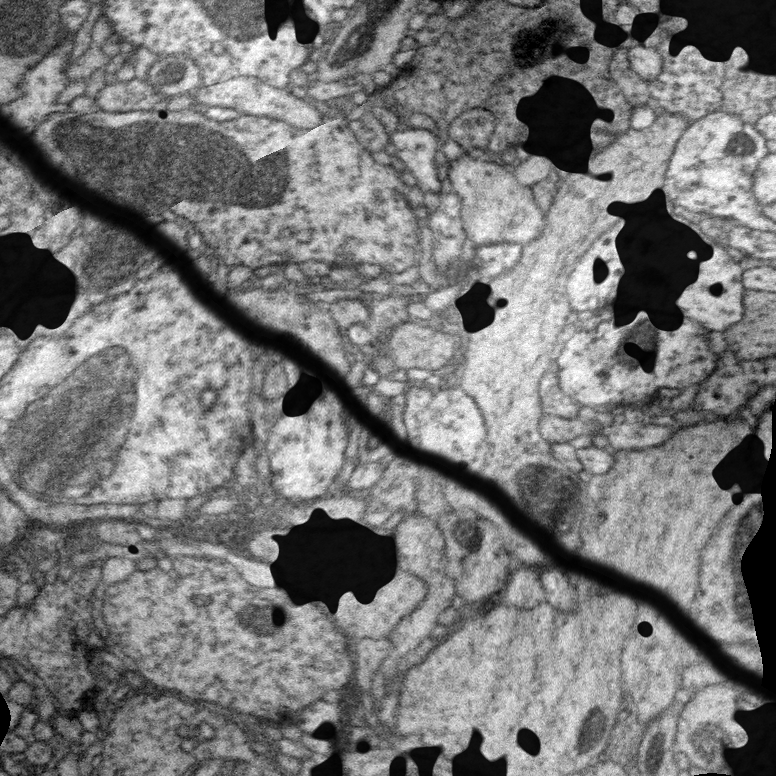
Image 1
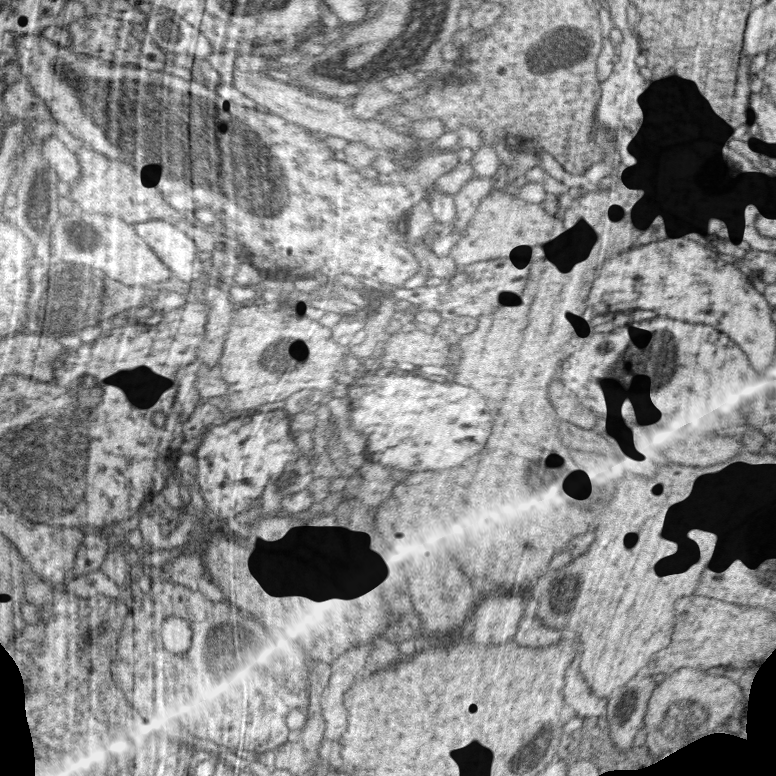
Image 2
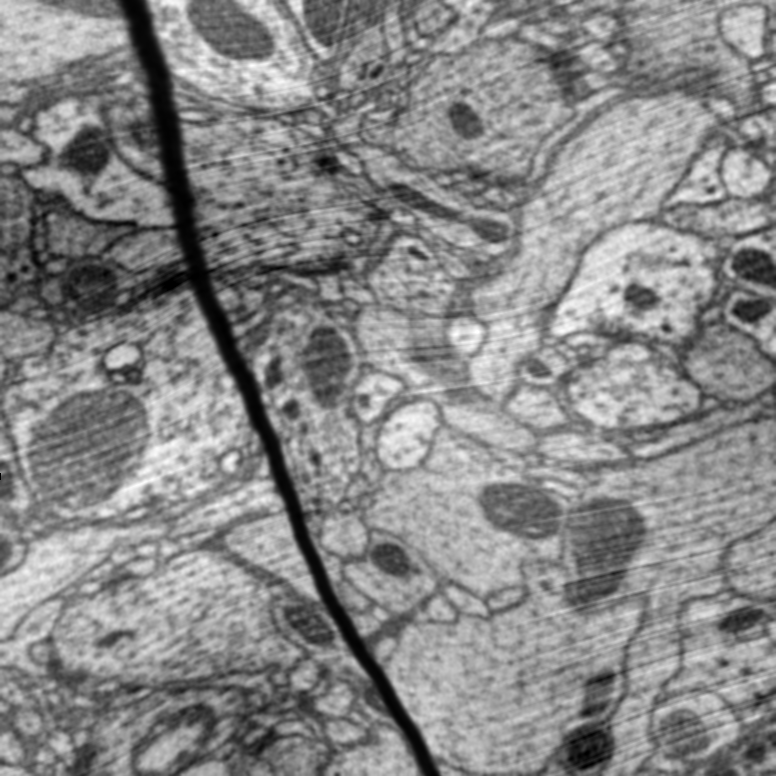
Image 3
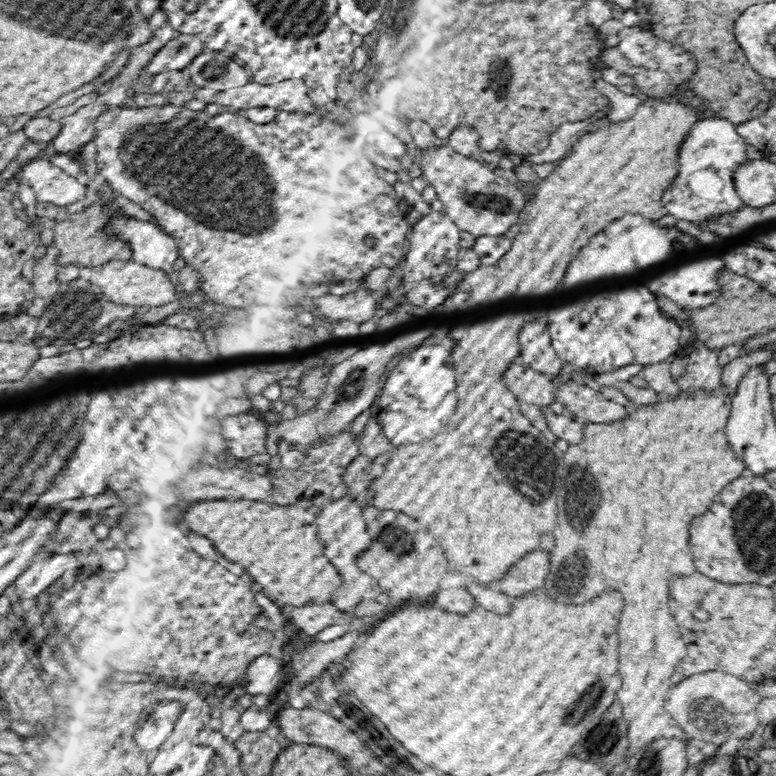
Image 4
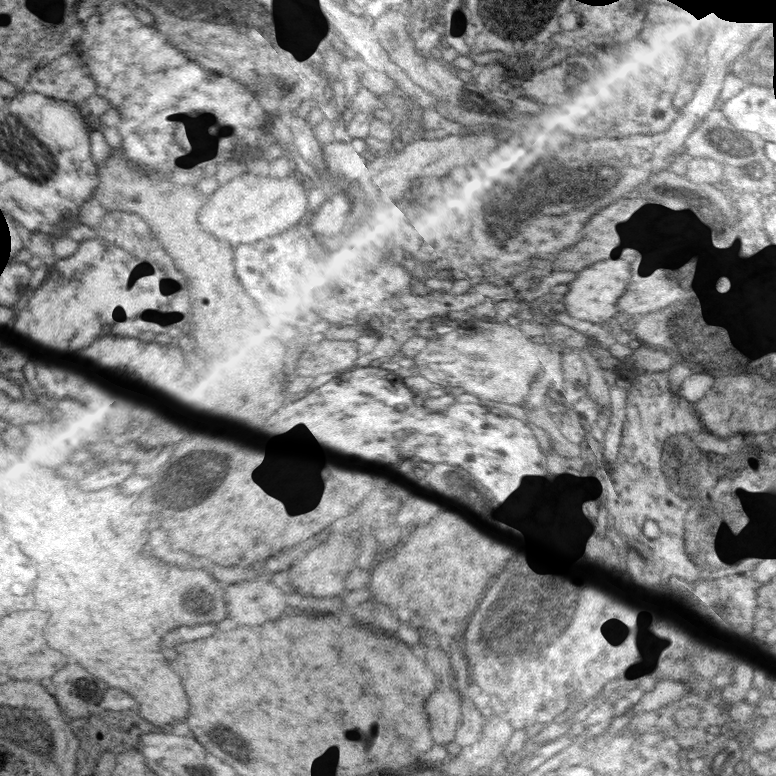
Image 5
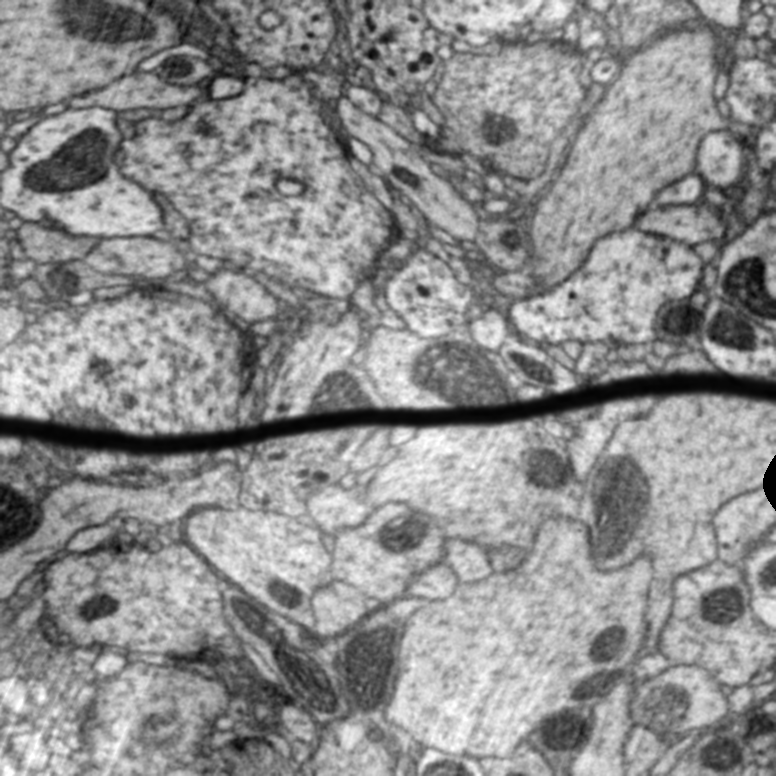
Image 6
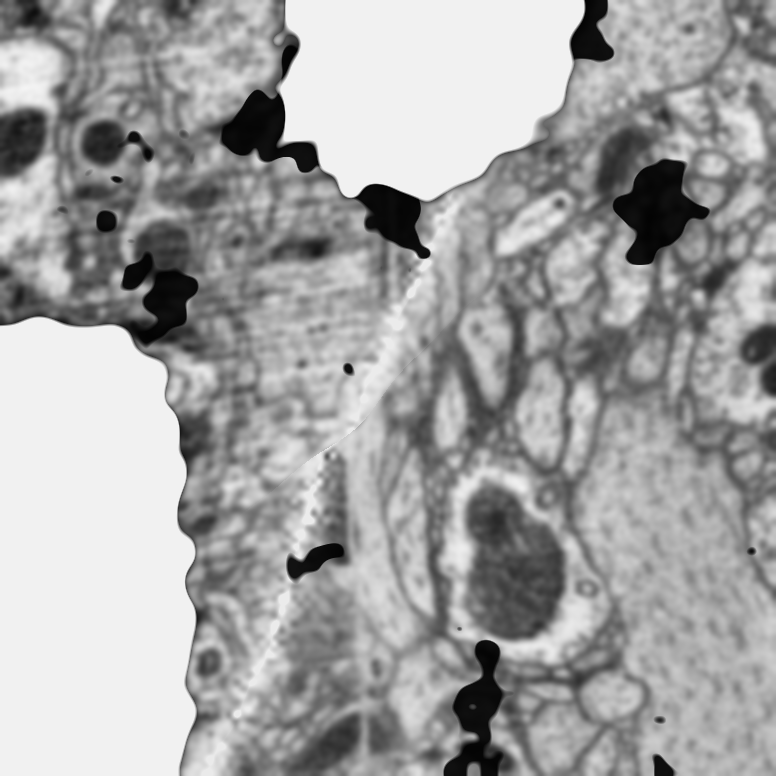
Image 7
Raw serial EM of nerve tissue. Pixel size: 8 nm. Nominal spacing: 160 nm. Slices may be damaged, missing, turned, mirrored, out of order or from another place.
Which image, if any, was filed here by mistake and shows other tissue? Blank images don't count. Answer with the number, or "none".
7

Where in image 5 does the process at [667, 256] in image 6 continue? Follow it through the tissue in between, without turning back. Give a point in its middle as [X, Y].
[76, 302]

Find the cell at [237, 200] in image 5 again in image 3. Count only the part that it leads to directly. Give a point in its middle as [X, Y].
[447, 215]

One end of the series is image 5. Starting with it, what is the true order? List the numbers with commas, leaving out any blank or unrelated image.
5, 2, 1, 4, 3, 6

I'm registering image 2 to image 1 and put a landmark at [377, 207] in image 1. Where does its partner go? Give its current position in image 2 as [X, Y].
[383, 231]

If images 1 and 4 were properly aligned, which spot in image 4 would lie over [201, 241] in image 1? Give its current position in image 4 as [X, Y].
[200, 266]

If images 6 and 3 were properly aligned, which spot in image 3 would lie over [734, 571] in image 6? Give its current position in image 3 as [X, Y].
[742, 592]

